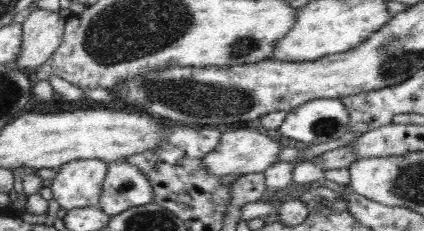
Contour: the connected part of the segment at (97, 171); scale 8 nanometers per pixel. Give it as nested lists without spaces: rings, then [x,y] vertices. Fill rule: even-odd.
[[[72,160],[72,162],[63,164],[59,168],[56,177],[52,181],[52,186],[47,193],[47,196],[54,198],[60,207],[67,211],[76,208],[96,207],[104,192],[103,182],[107,170],[108,168],[106,167],[104,160]]]

